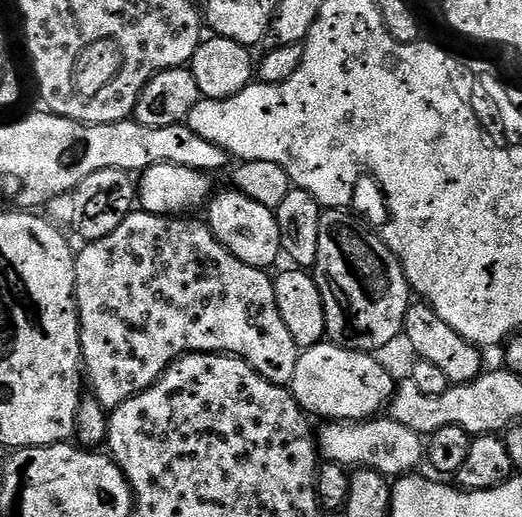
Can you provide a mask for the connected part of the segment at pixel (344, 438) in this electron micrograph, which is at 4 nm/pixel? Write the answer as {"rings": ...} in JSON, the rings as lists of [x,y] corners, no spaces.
{"rings":[[[378,415],[368,421],[331,421],[322,426],[315,433],[317,448],[325,461],[334,461],[336,465],[354,470],[370,469],[396,479],[412,474],[425,455],[426,442],[422,434],[403,427],[403,423],[388,415]]]}

